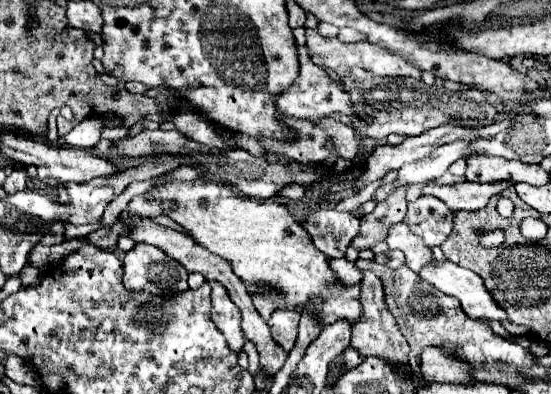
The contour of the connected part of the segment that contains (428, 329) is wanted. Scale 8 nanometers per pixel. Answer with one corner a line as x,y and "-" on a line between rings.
360,258
356,260
356,266
360,270
374,272
382,280
384,294
386,294
386,306
392,312
392,316
396,318
396,324
398,324
402,336
408,340
410,364
420,362
420,350
424,346
442,346
446,350
456,350
460,356
468,358
470,362
502,360
502,362
510,362
514,366
532,366
534,364
532,356
526,348
522,348
506,338
500,338
498,334
492,332
490,326
464,316
458,300
442,294
432,284
424,282
416,272
408,270
408,266
390,270
372,260
360,260

